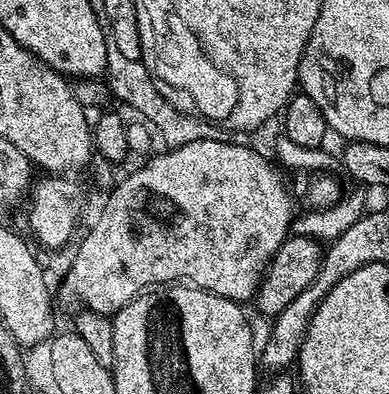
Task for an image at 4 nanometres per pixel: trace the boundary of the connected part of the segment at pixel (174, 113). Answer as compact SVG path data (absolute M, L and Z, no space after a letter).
M113 47L108 49L108 66L106 69L106 83L109 92L115 99L120 99L122 103L129 104L134 111L137 112L137 117L143 118L151 127L154 129L155 135L160 136L165 140L165 145L168 148L181 148L186 146L190 142L198 142L199 140L209 139L210 128L209 121L201 118L199 115L191 114L192 116L187 116L184 112L179 112L166 97L163 96L160 91L162 91L161 85L157 83L154 79L151 72L149 72L148 67L145 66L144 61L139 59L135 60L134 58L122 58L122 54L118 54L118 50Z

